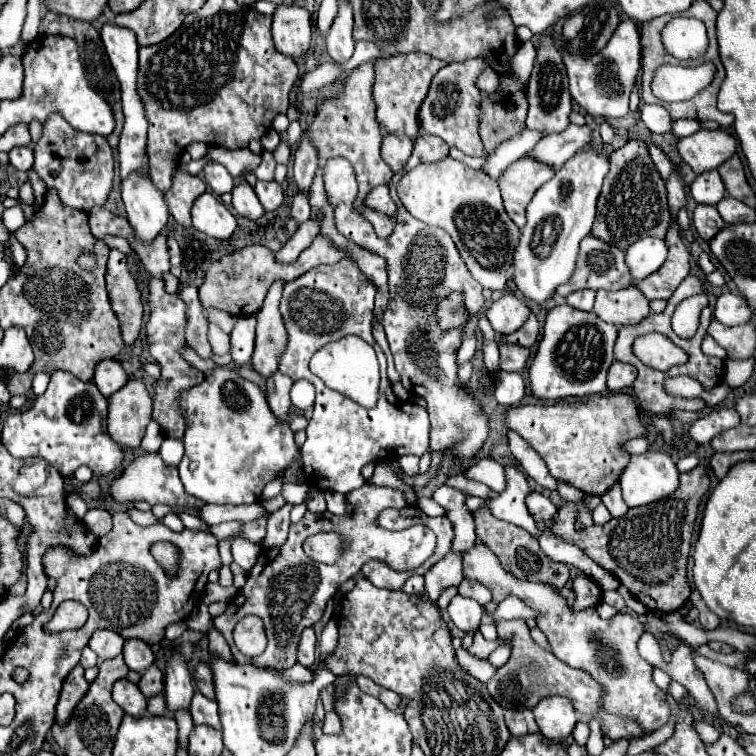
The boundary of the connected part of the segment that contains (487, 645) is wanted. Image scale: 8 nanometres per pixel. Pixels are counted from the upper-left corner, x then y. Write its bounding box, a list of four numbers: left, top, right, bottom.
[468,630,498,658]

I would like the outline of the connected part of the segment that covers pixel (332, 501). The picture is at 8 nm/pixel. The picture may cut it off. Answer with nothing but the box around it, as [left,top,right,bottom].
[324,492,346,516]

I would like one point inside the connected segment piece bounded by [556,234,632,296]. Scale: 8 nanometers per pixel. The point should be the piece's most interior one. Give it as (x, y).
(599, 265)

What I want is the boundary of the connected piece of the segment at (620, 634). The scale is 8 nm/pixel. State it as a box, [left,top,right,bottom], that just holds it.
[462,542,670,734]

